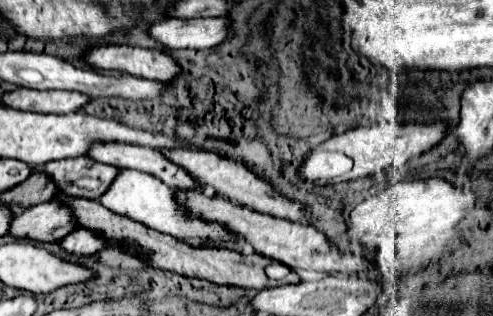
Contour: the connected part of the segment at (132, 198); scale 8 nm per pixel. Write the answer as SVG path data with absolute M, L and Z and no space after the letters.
M121 168L117 172L117 180L113 180L113 184L107 188L105 196L101 196L99 200L105 208L109 208L111 212L117 212L121 216L129 216L131 220L137 220L149 228L155 228L159 232L171 234L175 238L187 240L193 236L199 238L211 238L211 240L233 240L235 236L229 234L225 228L221 228L219 224L209 224L197 218L189 218L181 206L177 204L173 190L163 184L161 180L157 180L155 176L147 174L147 172L137 172L137 170L129 170L129 168Z

